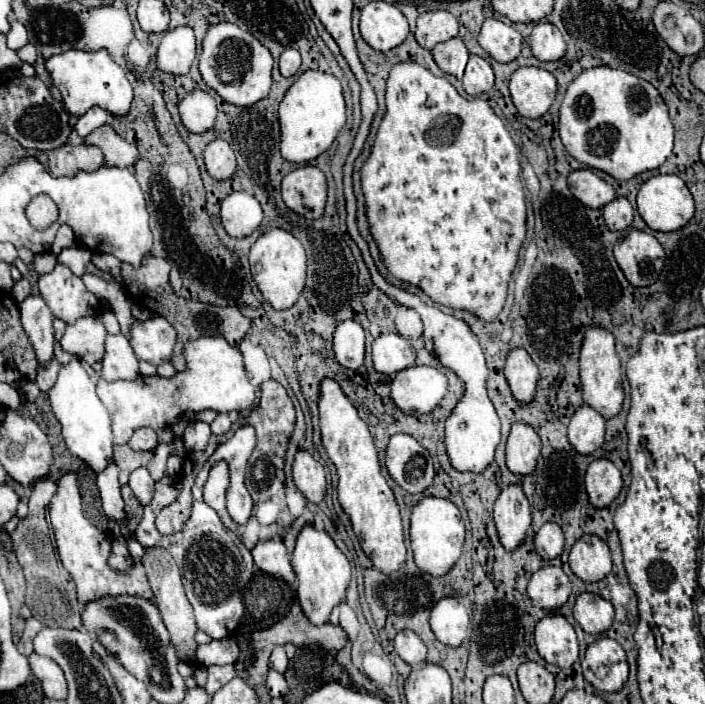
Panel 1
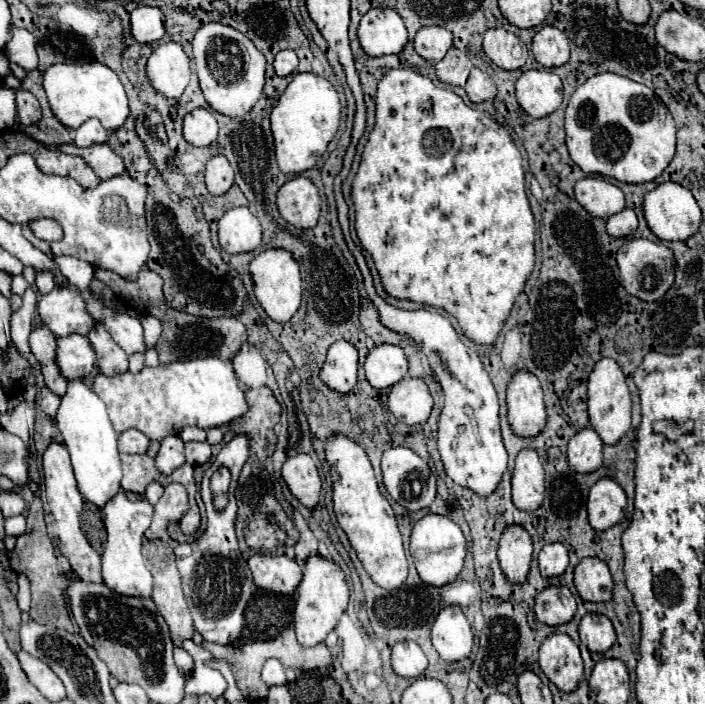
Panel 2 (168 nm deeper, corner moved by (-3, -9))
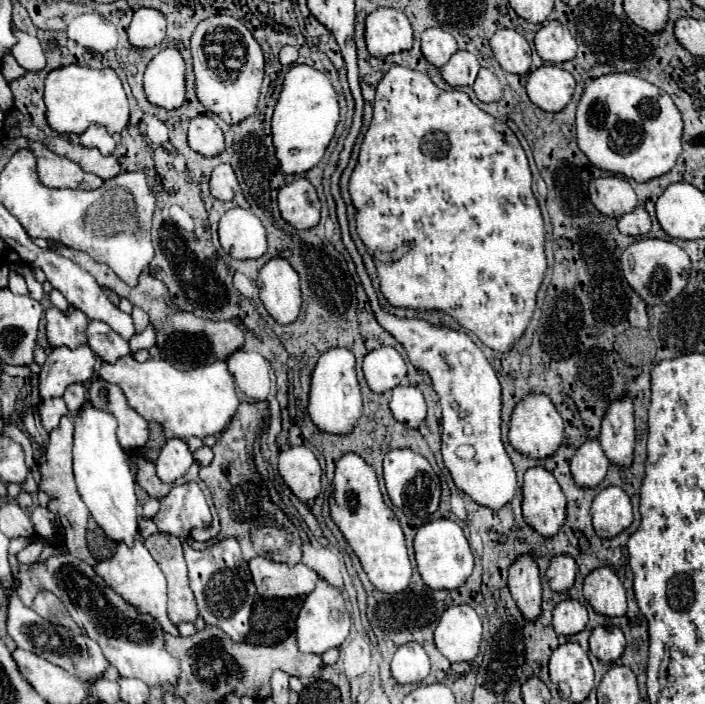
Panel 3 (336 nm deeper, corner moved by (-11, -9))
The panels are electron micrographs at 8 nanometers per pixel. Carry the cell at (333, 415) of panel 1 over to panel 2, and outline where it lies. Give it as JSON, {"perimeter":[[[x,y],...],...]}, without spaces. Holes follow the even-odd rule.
{"perimeter":[[[330,435],[326,439],[326,461],[334,479],[334,513],[340,527],[346,531],[350,545],[358,553],[366,573],[382,589],[396,589],[408,577],[408,561],[402,545],[402,535],[394,511],[380,493],[374,469],[366,451],[346,435]]]}

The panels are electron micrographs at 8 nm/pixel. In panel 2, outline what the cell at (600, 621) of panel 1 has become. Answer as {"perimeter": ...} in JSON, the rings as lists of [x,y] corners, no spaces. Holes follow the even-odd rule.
{"perimeter":[[[586,613],[580,621],[580,641],[596,653],[604,653],[608,651],[614,641],[616,641],[616,633],[614,627],[610,623],[610,619],[606,615],[598,615],[598,613]]]}

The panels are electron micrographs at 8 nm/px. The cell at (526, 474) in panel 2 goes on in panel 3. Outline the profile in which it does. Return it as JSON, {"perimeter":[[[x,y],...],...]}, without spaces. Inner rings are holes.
{"perimeter":[[[532,467],[524,475],[524,521],[542,537],[552,539],[566,519],[566,497],[554,475],[542,467]]]}

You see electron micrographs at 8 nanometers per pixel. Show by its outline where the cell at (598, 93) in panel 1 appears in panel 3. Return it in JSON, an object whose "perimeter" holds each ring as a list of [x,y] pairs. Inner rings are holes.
{"perimeter":[[[610,73],[584,89],[576,111],[576,139],[594,167],[644,183],[676,165],[682,153],[682,117],[666,91],[630,73]]]}

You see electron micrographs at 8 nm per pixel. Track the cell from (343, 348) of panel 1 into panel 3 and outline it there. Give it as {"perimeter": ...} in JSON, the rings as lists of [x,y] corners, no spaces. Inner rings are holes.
{"perimeter":[[[338,347],[328,349],[324,355],[320,355],[312,371],[308,393],[308,417],[318,427],[318,431],[328,431],[332,435],[346,435],[348,431],[354,431],[360,415],[362,415],[362,395],[354,371],[354,355]]]}

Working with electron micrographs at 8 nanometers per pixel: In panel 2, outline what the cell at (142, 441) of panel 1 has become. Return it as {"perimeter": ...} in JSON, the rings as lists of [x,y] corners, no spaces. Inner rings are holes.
{"perimeter":[[[128,429],[118,437],[118,451],[120,453],[144,455],[148,451],[148,445],[150,445],[150,439],[136,429]]]}

